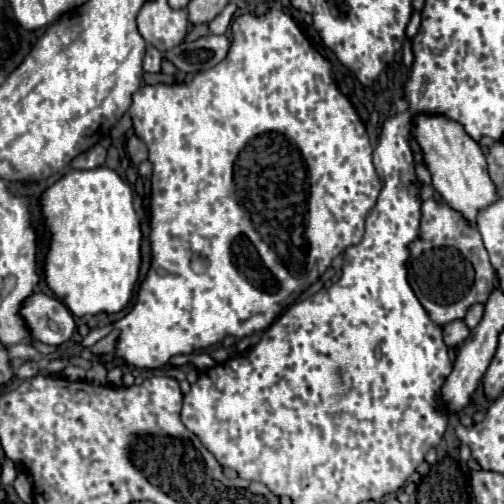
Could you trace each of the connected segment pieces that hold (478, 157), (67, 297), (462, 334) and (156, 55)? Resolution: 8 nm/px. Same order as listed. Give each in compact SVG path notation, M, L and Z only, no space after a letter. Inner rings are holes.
M415 116L413 136L425 152L425 162L429 166L433 188L441 194L443 202L459 212L471 226L477 224L477 214L499 200L497 186L487 172L485 156L475 140L471 140L459 122L447 120L445 116Z
M107 166L95 170L69 170L59 182L55 182L43 196L43 216L47 222L47 234L51 236L51 248L45 264L47 286L55 296L67 304L73 316L85 314L115 314L131 302L131 292L139 280L141 268L141 222L133 210L133 192L119 178L119 174Z
M453 320L451 324L443 326L443 340L449 348L461 346L467 336L469 336L469 328L465 326L463 320Z
M147 46L143 70L145 70L145 72L159 72L159 70L161 70L161 58L163 58L163 54L161 54L157 48Z

